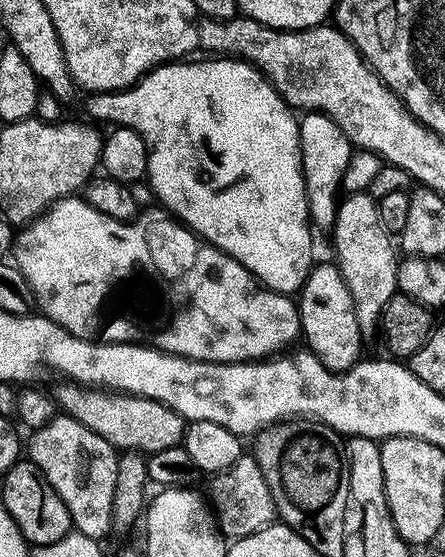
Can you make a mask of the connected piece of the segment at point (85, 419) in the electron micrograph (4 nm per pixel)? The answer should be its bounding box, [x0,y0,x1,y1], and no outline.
[54,384,185,456]

